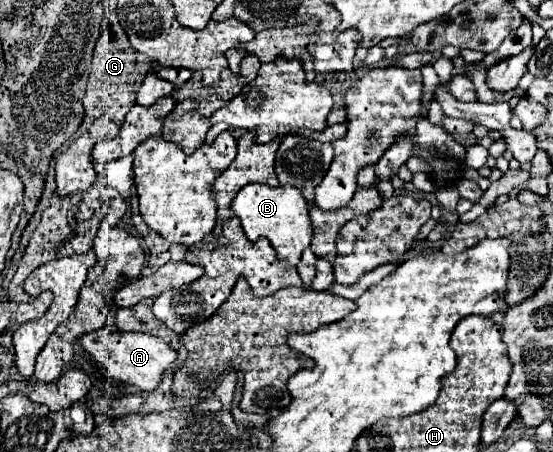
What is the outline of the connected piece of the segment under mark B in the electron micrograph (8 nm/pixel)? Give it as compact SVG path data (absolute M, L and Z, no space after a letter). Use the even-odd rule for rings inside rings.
M261 183L245 185L235 195L231 209L241 219L241 227L247 239L253 241L259 237L267 237L275 247L279 259L283 259L287 265L297 265L301 253L311 243L313 227L309 219L309 205L293 185L281 185L281 187L269 187Z

